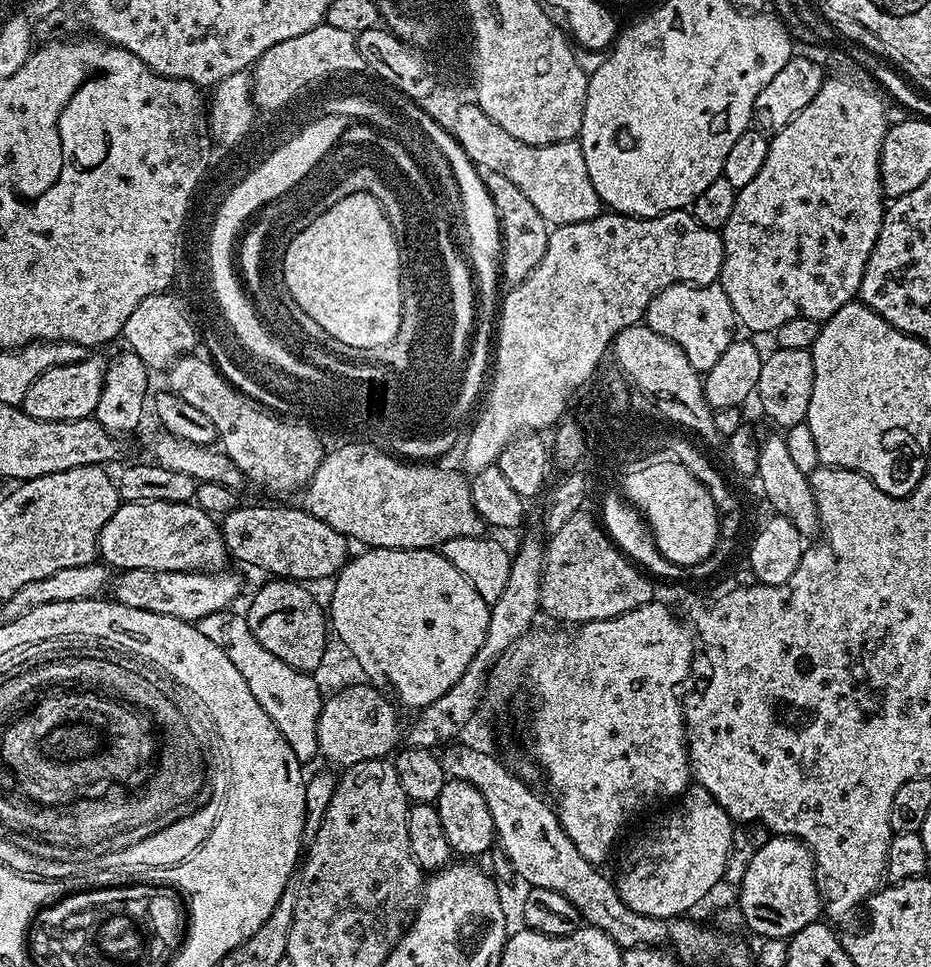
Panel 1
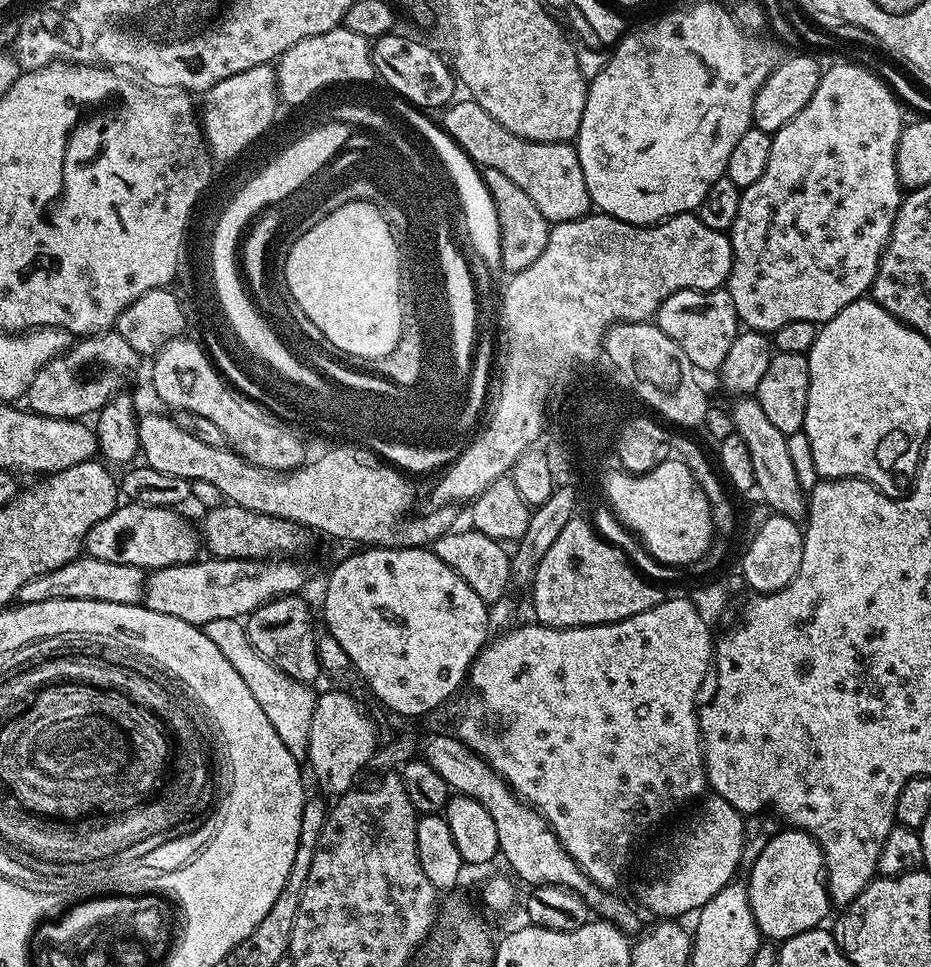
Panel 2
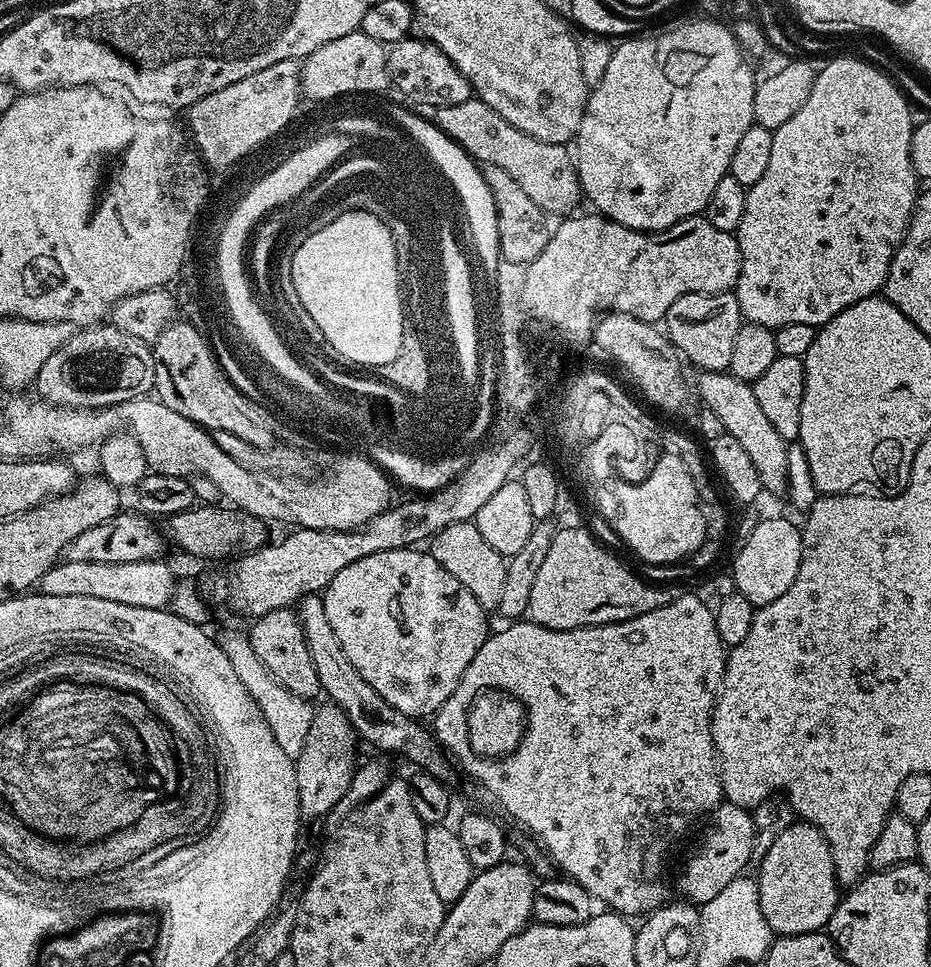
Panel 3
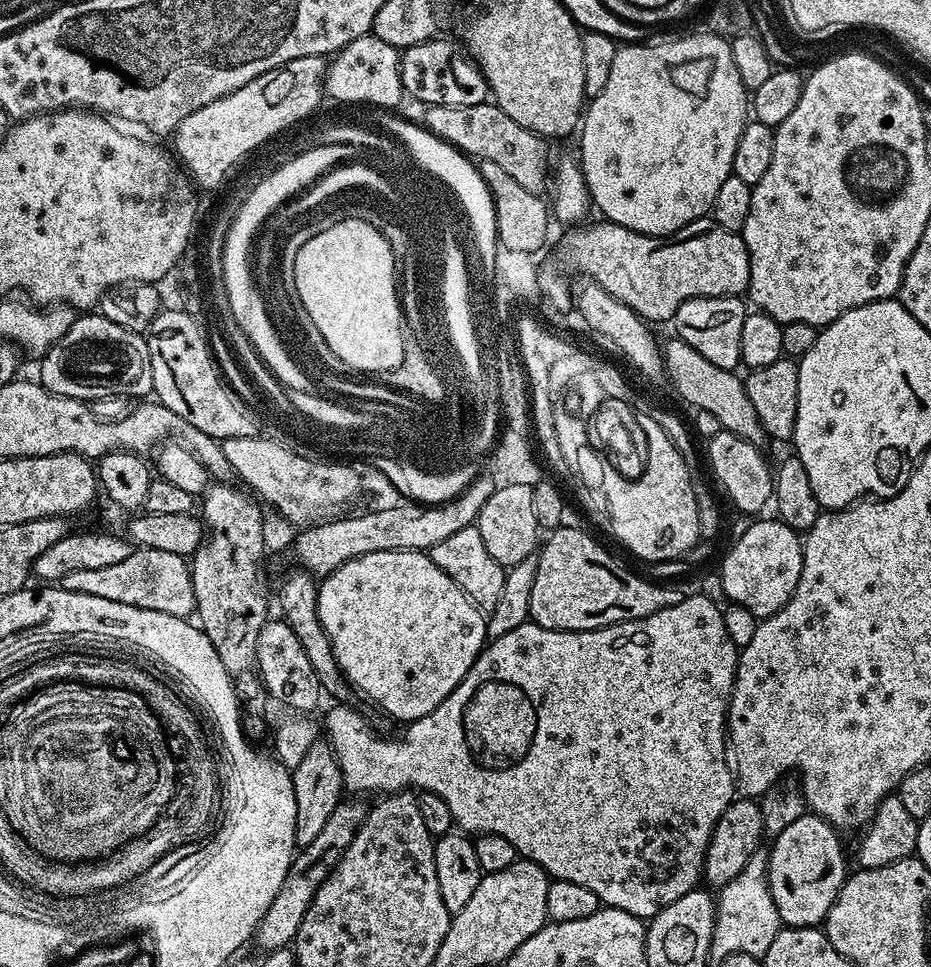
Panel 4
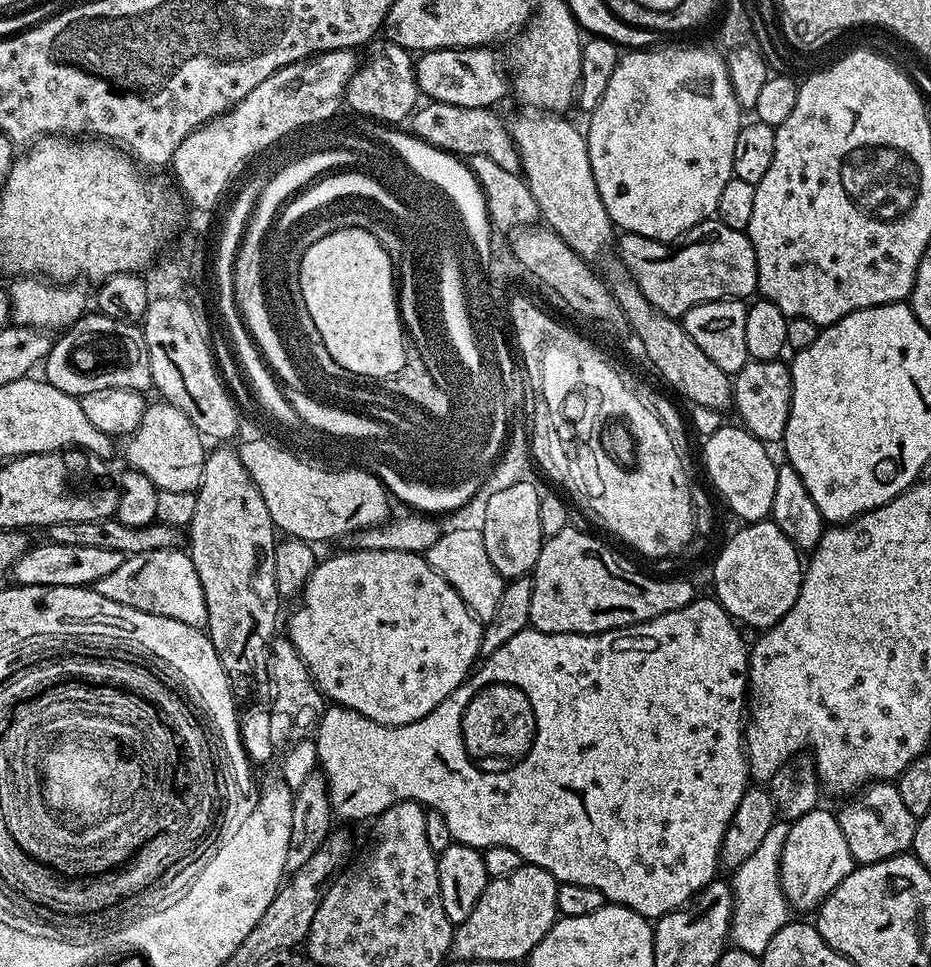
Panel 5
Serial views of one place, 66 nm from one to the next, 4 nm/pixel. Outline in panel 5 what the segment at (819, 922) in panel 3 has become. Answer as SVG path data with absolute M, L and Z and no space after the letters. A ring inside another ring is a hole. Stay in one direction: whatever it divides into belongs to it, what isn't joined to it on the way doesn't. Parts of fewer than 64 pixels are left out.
M824 806L810 810L802 818L791 821L786 836L786 846L782 848L780 863L780 885L789 905L800 912L811 913L819 908L831 892L852 873L854 861L850 846L846 846L846 834L836 820L836 812L827 812Z

